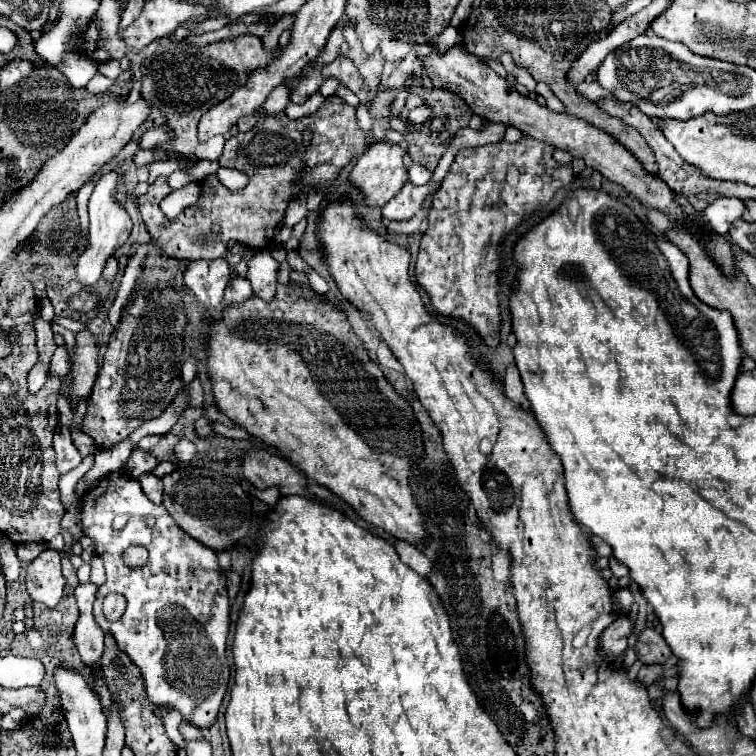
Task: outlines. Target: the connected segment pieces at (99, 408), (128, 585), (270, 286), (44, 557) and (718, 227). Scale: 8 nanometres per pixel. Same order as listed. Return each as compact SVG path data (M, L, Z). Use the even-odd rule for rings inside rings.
M139 282L135 288L135 298L123 308L121 322L109 336L109 344L105 350L103 366L97 374L93 392L87 402L87 414L83 422L83 432L89 434L97 448L111 448L117 442L125 440L133 430L137 430L143 422L157 418L175 398L177 390L183 388L181 384L181 356L183 356L183 334L187 328L187 316L183 308L181 294L175 290L171 282ZM161 292L159 300L149 298L151 294Z
M125 470L111 472L105 476L97 488L87 490L83 494L83 510L81 510L81 524L85 536L93 538L95 554L101 556L105 564L107 580L97 592L97 600L93 606L93 616L97 624L111 632L117 640L117 646L133 660L133 664L141 670L147 698L151 704L157 706L169 706L181 716L191 722L197 728L211 728L211 724L217 720L219 706L223 702L223 696L229 686L229 662L227 662L227 634L229 634L229 598L227 598L227 576L223 574L217 554L209 550L207 546L193 540L189 534L185 534L175 520L169 516L169 512L163 506L153 504L143 492L137 480L133 480ZM117 514L131 514L131 520L125 524L121 532L115 532L111 528L111 522ZM143 516L153 516L155 524L145 526ZM141 544L149 550L149 562L145 568L127 568L121 560L121 554L127 546ZM107 594L121 594L127 600L125 614L109 622L103 614L103 600Z
M259 250L249 262L247 280L251 282L253 294L261 300L271 300L277 286L277 268L279 264L271 258L269 252Z
M43 550L27 564L27 592L31 600L53 608L63 598L63 588L65 578L61 574L61 556L57 550Z
M721 198L721 200L715 200L713 204L709 204L709 208L705 208L703 218L711 226L713 232L725 236L731 222L741 218L743 210L745 210L743 200L739 200L739 198Z

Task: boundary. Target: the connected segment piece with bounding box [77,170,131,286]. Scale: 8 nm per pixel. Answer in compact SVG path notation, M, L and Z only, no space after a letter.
M115 170L103 174L101 180L95 184L95 190L89 198L89 220L91 220L89 242L87 242L87 248L83 250L83 254L79 256L79 264L77 264L77 276L83 286L91 286L97 282L97 278L101 276L105 258L115 254L115 250L119 250L127 242L129 232L131 232L131 216L123 208L123 204L119 204L115 198L117 182L119 182L119 174Z

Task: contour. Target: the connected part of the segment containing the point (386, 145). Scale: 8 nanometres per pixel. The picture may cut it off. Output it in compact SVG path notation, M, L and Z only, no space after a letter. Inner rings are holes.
M381 140L379 144L373 144L363 156L357 158L353 170L349 172L349 182L359 192L363 192L363 202L369 208L383 208L395 196L395 192L401 190L403 184L407 182L407 168L401 160L403 154L405 154L405 150L401 146L397 146L395 142Z

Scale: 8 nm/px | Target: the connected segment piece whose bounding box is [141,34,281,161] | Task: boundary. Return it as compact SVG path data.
M243 34L231 40L221 40L205 46L203 50L195 48L171 48L157 56L149 64L147 76L141 80L141 96L145 100L153 100L157 108L167 116L167 124L175 130L175 140L161 142L154 149L173 150L180 154L193 154L200 160L218 160L222 154L225 138L217 135L207 142L197 140L197 124L199 118L221 100L229 98L245 80L249 80L249 72L257 68L265 68L265 64L277 58L281 48L267 50L259 36Z

